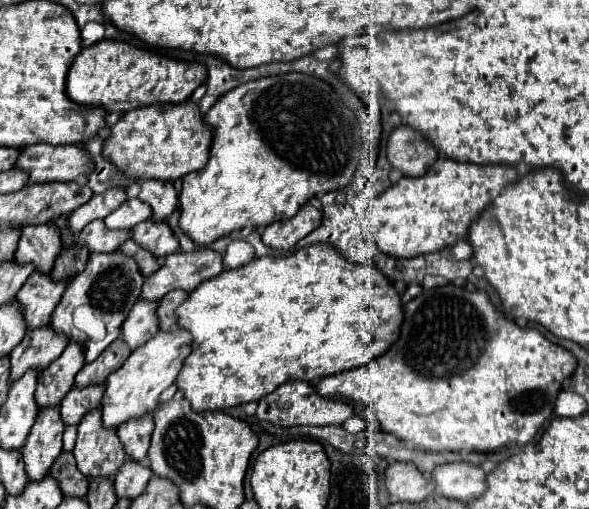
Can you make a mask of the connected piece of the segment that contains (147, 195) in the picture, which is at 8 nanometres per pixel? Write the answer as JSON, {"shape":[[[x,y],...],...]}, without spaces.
{"shape":[[[156,180],[142,182],[138,198],[152,206],[154,220],[166,220],[178,206],[178,192],[172,182],[156,182]]]}

